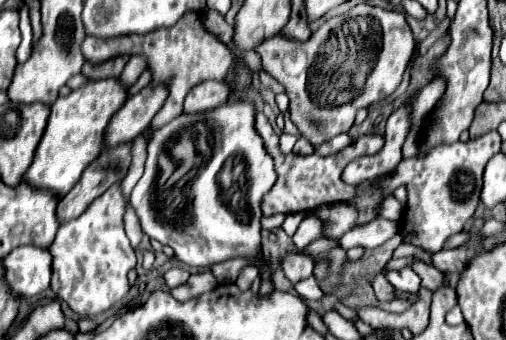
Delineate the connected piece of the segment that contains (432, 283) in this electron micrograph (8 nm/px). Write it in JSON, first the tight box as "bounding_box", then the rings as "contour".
{"bounding_box":[411,261,445,292],"contour":[[[418,261],[415,262],[411,267],[421,278],[422,287],[426,287],[434,292],[444,285],[445,273],[441,272],[433,265]]]}

